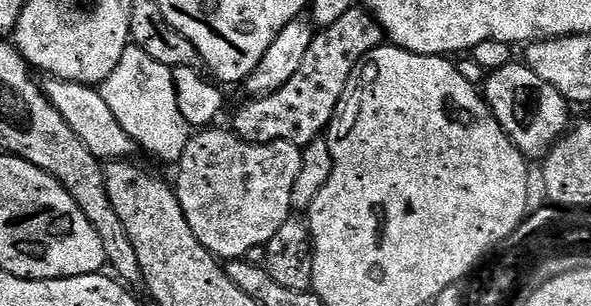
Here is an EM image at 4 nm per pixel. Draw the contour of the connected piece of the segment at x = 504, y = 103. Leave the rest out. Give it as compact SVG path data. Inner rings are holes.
M513 61L502 65L502 69L487 72L482 94L498 125L502 125L506 137L510 137L512 144L529 161L543 160L554 144L568 134L573 122L568 112L568 100L558 93L558 89L554 89L554 85L542 81L542 77L538 77L538 73L534 73L534 69L530 69L523 61Z

